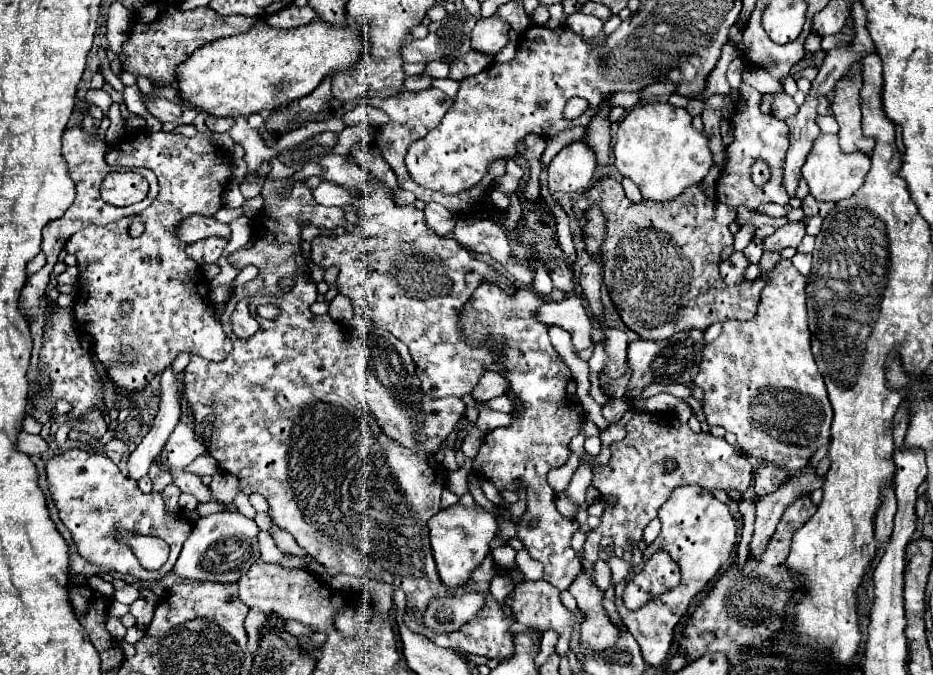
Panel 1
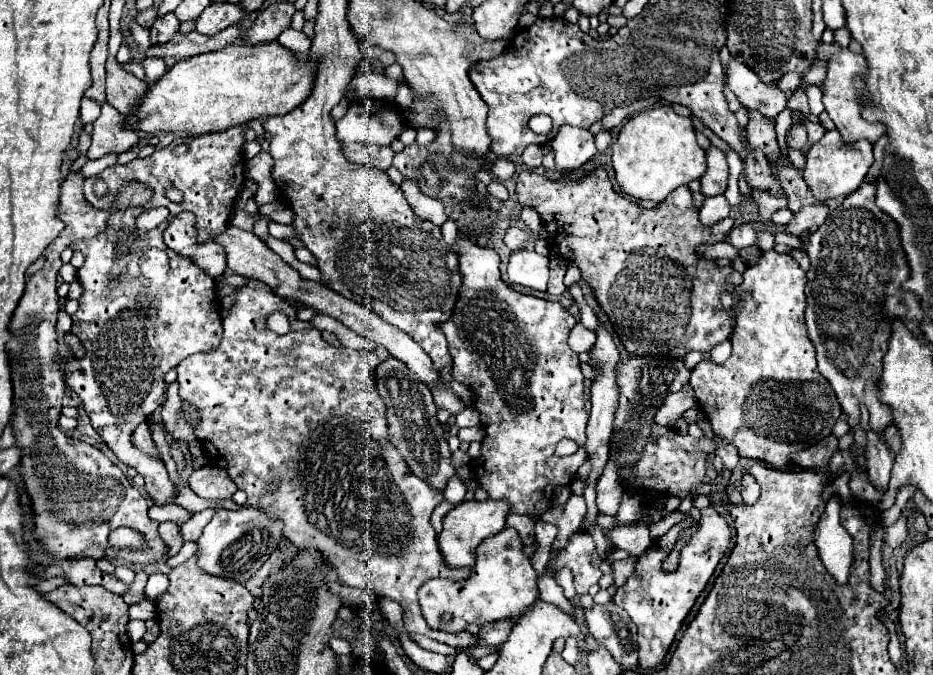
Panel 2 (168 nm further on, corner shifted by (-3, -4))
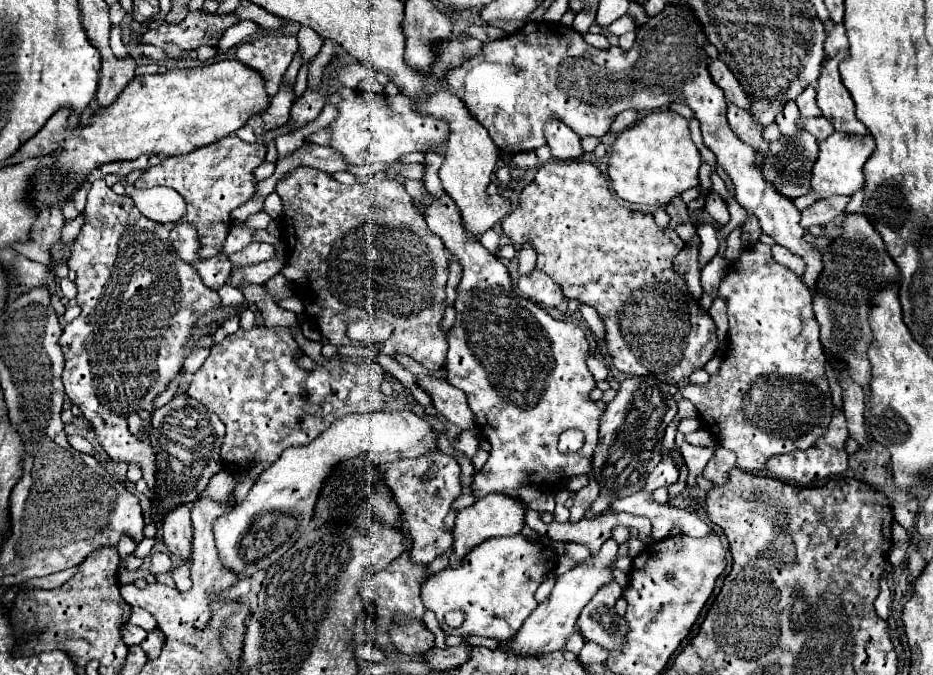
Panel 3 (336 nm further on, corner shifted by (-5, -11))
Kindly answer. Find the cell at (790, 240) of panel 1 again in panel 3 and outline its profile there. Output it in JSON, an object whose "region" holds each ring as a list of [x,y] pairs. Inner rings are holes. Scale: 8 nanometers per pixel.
{"region":[[[831,196],[831,198],[819,198],[813,206],[805,208],[801,212],[801,226],[805,230],[809,230],[809,226],[819,224],[819,226],[827,226],[829,222],[833,222],[839,214],[845,212],[845,206],[851,198],[849,196]]]}

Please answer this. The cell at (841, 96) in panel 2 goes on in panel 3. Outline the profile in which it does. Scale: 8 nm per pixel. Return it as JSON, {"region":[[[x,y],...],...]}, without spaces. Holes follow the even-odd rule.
{"region":[[[839,50],[835,58],[823,64],[819,82],[817,82],[817,106],[823,116],[833,122],[837,132],[863,136],[867,128],[855,116],[855,104],[851,100],[849,90],[843,86],[839,76],[839,64],[849,58],[849,50]]]}

